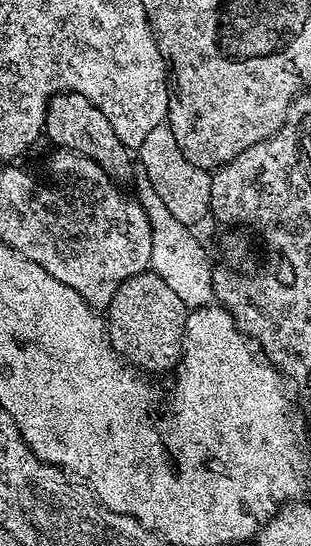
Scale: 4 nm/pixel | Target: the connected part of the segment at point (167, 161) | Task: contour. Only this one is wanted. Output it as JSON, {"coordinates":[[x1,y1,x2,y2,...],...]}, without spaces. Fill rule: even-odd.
{"coordinates":[[168,123,155,126,147,138,143,138,139,149,144,175,149,177,151,186,155,186,155,194,163,198,167,210,179,222,190,226,197,226,204,216,210,215,209,199,211,198,212,175,206,169,195,166,183,158,179,150,179,142,175,142,175,134,171,134]]}

